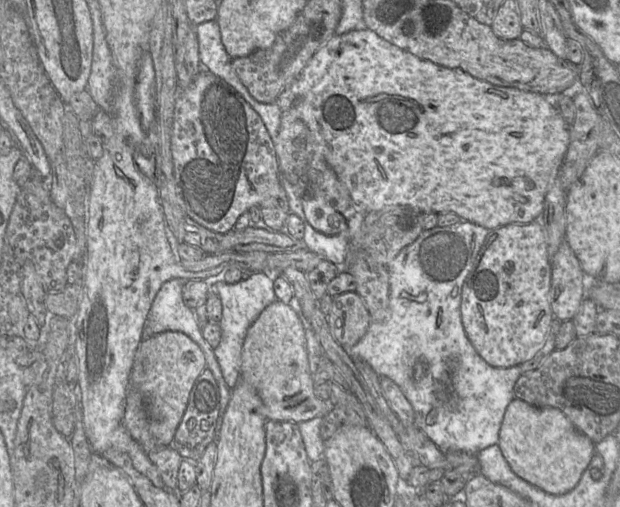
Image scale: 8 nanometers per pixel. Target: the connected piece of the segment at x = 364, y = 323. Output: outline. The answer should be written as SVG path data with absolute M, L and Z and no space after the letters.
M349 291L332 296L326 320L335 341L349 349L365 335L372 319L361 296Z

